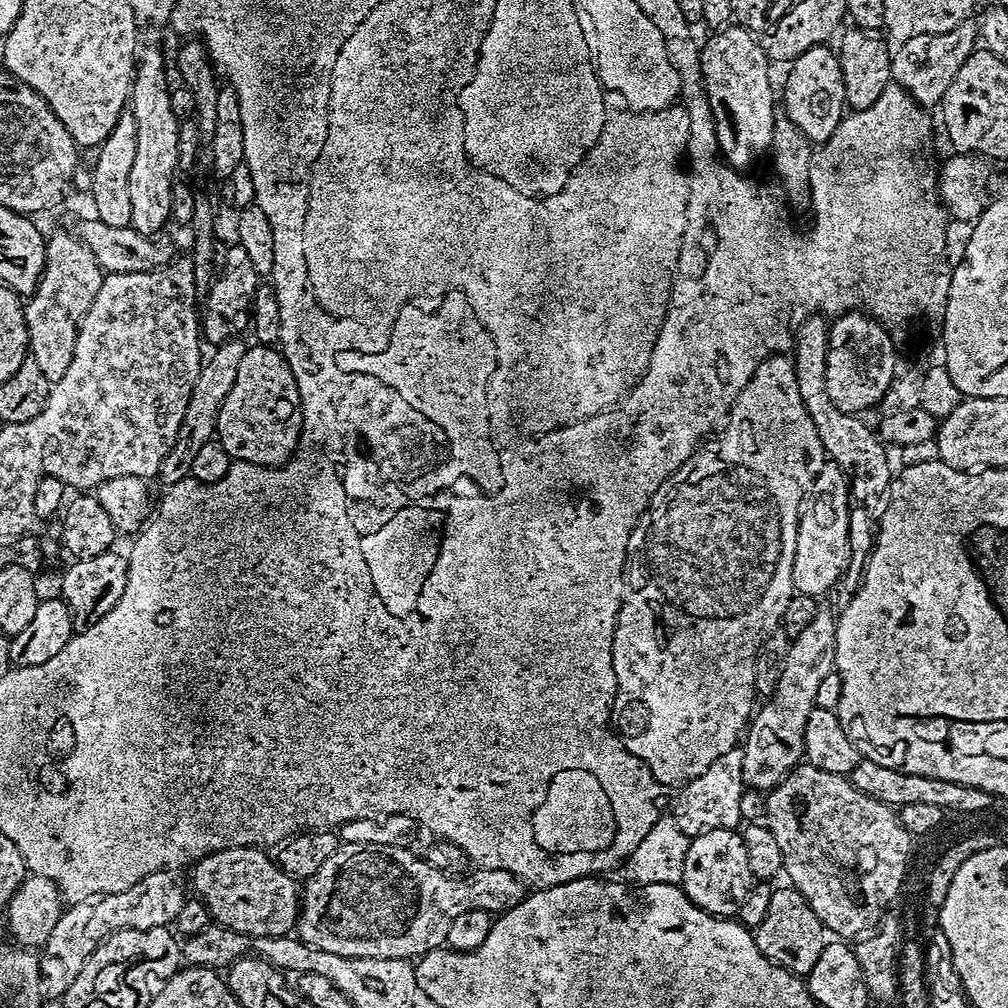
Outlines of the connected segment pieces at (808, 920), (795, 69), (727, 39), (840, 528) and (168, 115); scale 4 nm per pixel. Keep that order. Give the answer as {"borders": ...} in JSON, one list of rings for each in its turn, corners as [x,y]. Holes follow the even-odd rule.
{"borders":[[[[777,887],[774,896],[770,907],[766,909],[766,918],[762,918],[760,925],[754,929],[756,945],[768,960],[775,961],[796,976],[807,977],[808,972],[814,970],[814,962],[818,962],[826,943],[824,923],[820,921],[818,914],[814,914],[810,902],[806,902],[806,898],[796,888]]],[[[819,44],[791,61],[789,68],[792,69],[784,80],[783,115],[788,116],[813,145],[823,145],[846,115],[842,66],[837,53],[831,47]]],[[[724,26],[711,33],[708,41],[703,41],[700,48],[700,65],[706,98],[710,102],[710,112],[714,122],[715,147],[725,164],[737,170],[748,170],[748,167],[767,153],[772,147],[774,122],[778,115],[778,100],[772,97],[772,76],[768,73],[770,61],[762,50],[760,43],[753,38],[752,33],[743,26]]],[[[825,462],[812,479],[800,509],[792,571],[792,587],[799,595],[820,598],[848,568],[848,555],[852,552],[852,540],[848,537],[849,492],[848,475],[834,463]],[[824,492],[829,492],[829,496],[824,496]]],[[[156,48],[139,53],[136,75],[132,77],[130,111],[138,122],[138,150],[134,150],[134,167],[130,170],[131,227],[155,236],[172,216],[172,175],[178,171],[179,128],[181,117],[174,114],[172,88],[168,84],[168,68],[164,56]]]]}

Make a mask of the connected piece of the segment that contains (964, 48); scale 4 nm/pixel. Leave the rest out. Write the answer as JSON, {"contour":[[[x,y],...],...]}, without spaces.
{"contour":[[[969,18],[948,32],[923,32],[905,37],[891,55],[891,75],[895,83],[906,89],[912,99],[923,108],[936,107],[943,101],[946,90],[958,74],[963,62],[975,51],[979,39],[979,25]]]}

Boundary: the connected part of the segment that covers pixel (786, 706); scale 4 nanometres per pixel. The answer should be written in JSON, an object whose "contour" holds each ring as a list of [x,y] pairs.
{"contour":[[[824,606],[817,607],[810,622],[806,622],[803,630],[791,637],[789,653],[786,654],[777,686],[771,696],[755,709],[742,740],[742,778],[749,789],[770,790],[791,768],[805,759],[806,718],[810,718],[812,709],[816,707],[818,685],[822,683],[822,678],[834,670],[830,657],[836,650],[837,619],[835,611],[832,613]]]}

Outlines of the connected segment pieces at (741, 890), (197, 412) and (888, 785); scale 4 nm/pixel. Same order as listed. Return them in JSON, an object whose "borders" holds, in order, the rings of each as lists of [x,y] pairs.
{"borders":[[[[715,828],[691,837],[686,850],[686,866],[682,870],[682,887],[684,893],[699,908],[711,912],[713,916],[732,918],[740,911],[740,904],[754,883],[743,835],[734,828]]],[[[233,338],[215,345],[213,352],[216,353],[201,363],[198,382],[194,382],[194,390],[190,390],[190,402],[186,402],[186,418],[182,420],[174,446],[170,446],[170,452],[166,454],[160,466],[159,479],[164,479],[164,482],[175,482],[185,479],[191,473],[198,450],[202,450],[202,446],[206,446],[206,442],[210,442],[216,435],[218,410],[226,394],[230,394],[230,386],[234,386],[234,378],[238,378],[238,366],[242,366],[242,358],[248,350],[247,343],[243,344],[240,338]]],[[[863,758],[858,762],[858,766],[854,766],[854,770],[850,773],[850,779],[856,788],[867,793],[868,796],[873,796],[876,800],[893,806],[903,806],[914,802],[930,802],[931,805],[945,810],[953,808],[956,812],[980,814],[984,812],[982,808],[984,801],[988,801],[987,796],[982,795],[983,789],[981,788],[942,778],[926,777],[922,774],[910,774]]]]}

